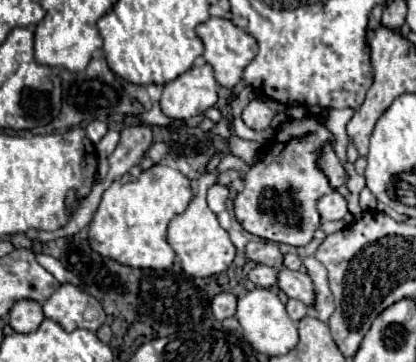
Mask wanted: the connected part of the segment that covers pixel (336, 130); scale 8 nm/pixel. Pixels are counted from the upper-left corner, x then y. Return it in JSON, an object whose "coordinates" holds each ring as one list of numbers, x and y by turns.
{"coordinates":[[344,109,344,111,324,111,324,125,336,135,336,147,334,151,338,153,338,159,342,161,344,169,348,175,354,175,354,167,350,165,348,157,346,157,346,145,348,145,348,133,346,133,346,123,352,119,354,111,352,109]]}

